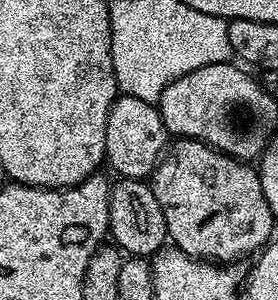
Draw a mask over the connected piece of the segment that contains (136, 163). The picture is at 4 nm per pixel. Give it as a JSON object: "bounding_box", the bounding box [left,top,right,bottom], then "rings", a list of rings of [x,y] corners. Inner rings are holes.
{"bounding_box":[104,94,170,180],"rings":[[[121,94],[113,103],[108,120],[106,121],[106,149],[104,158],[107,166],[112,166],[117,171],[117,176],[125,179],[147,180],[156,169],[156,164],[160,162],[166,151],[166,144],[170,136],[168,130],[164,128],[164,122],[160,116],[160,108],[156,103],[147,103],[138,97],[130,97]]]}

